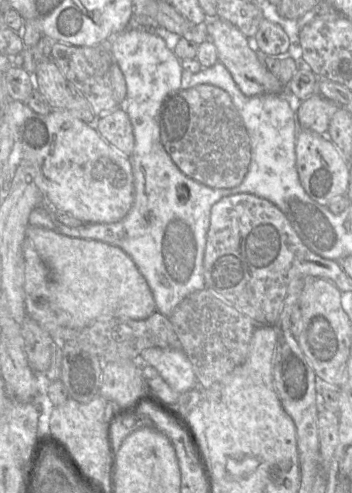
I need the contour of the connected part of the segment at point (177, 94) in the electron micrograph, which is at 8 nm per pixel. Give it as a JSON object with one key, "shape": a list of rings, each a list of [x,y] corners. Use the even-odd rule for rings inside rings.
{"shape":[[[211,84],[178,89],[165,96],[157,114],[160,141],[179,170],[210,188],[240,185],[251,162],[251,142],[230,95]]]}

